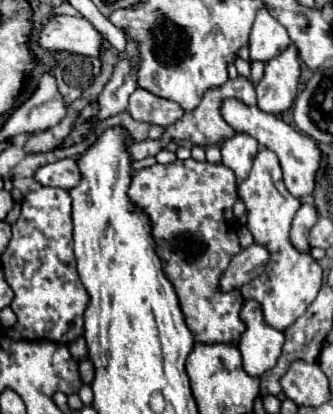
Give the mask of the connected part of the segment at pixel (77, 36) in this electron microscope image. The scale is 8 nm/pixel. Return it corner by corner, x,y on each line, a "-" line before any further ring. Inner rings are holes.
54,16
40,34
40,46
46,50
66,50
82,56
100,56
104,50
104,34
98,32
86,18

